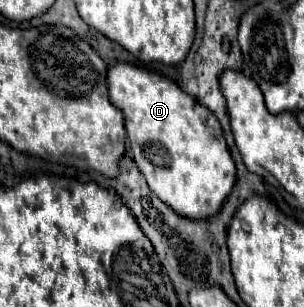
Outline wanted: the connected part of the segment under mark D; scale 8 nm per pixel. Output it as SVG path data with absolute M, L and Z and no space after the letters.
M115 63L113 67L109 67L107 87L111 103L125 115L125 131L133 153L133 161L147 179L149 189L157 197L161 197L163 203L173 207L179 215L185 215L189 219L213 217L221 209L221 203L227 199L235 183L235 163L227 149L219 119L195 97L187 95L169 77L145 71L141 67L133 67L129 63Z

